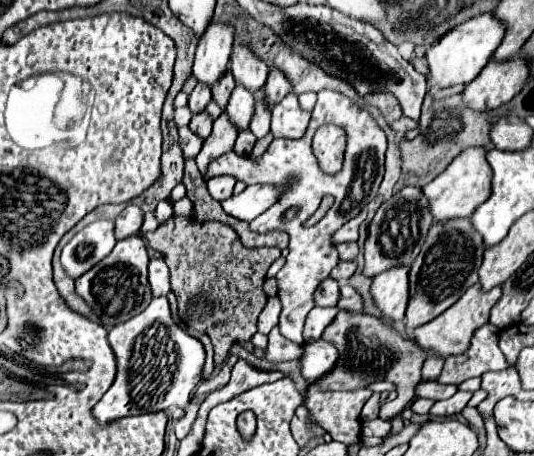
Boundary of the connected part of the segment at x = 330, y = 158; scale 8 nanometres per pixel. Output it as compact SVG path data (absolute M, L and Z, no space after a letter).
M335 124L321 126L313 136L313 150L315 152L325 150L325 162L321 162L321 168L329 174L341 170L345 146L347 146L347 134Z

